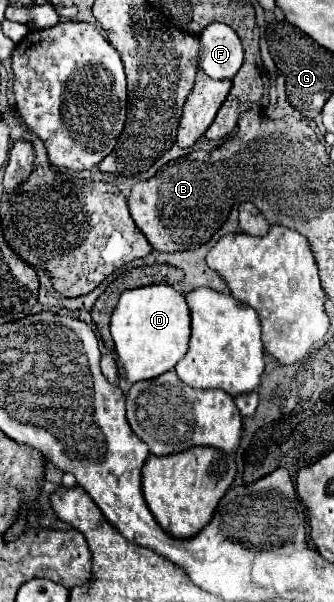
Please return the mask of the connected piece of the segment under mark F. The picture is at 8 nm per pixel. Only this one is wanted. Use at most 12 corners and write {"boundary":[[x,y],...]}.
{"boundary":[[212,22],[200,34],[200,68],[234,78],[242,66],[240,38]]}

